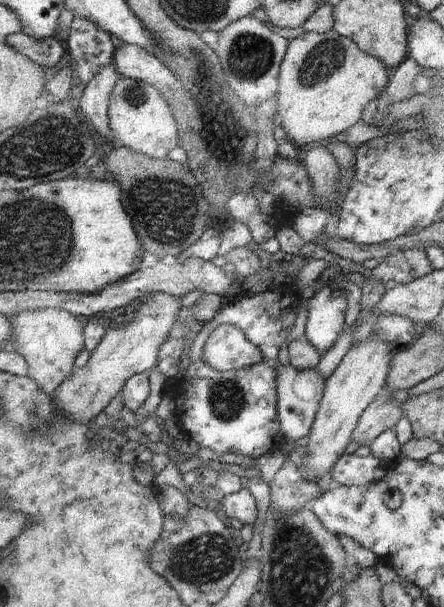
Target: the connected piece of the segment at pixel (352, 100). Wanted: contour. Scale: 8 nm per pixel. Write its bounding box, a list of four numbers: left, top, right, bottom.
[278,29,390,147]

